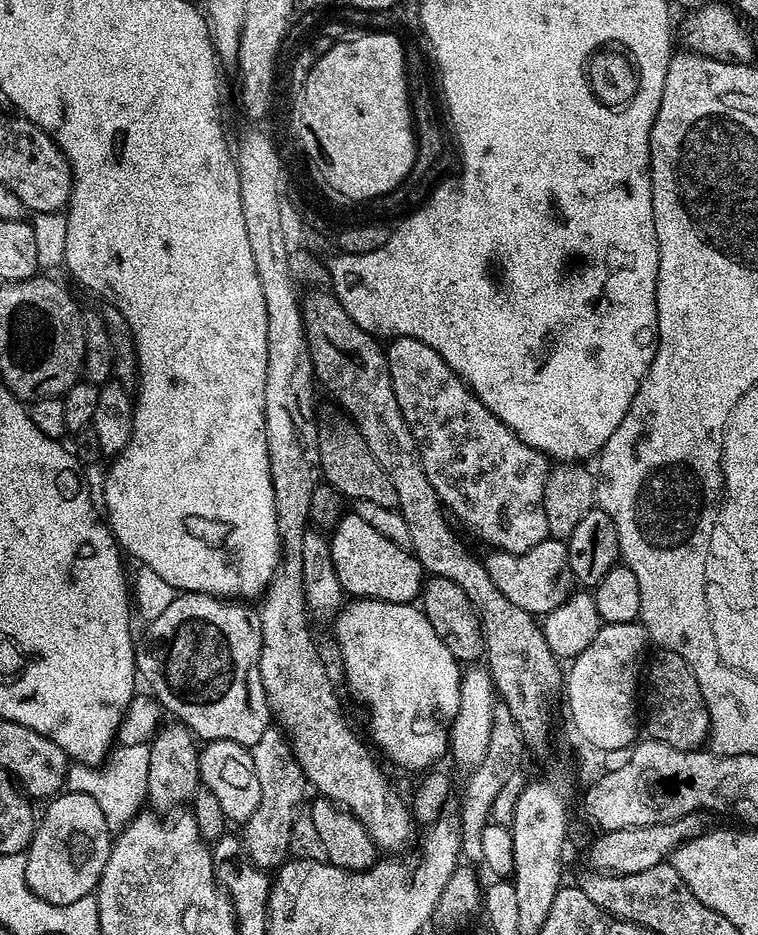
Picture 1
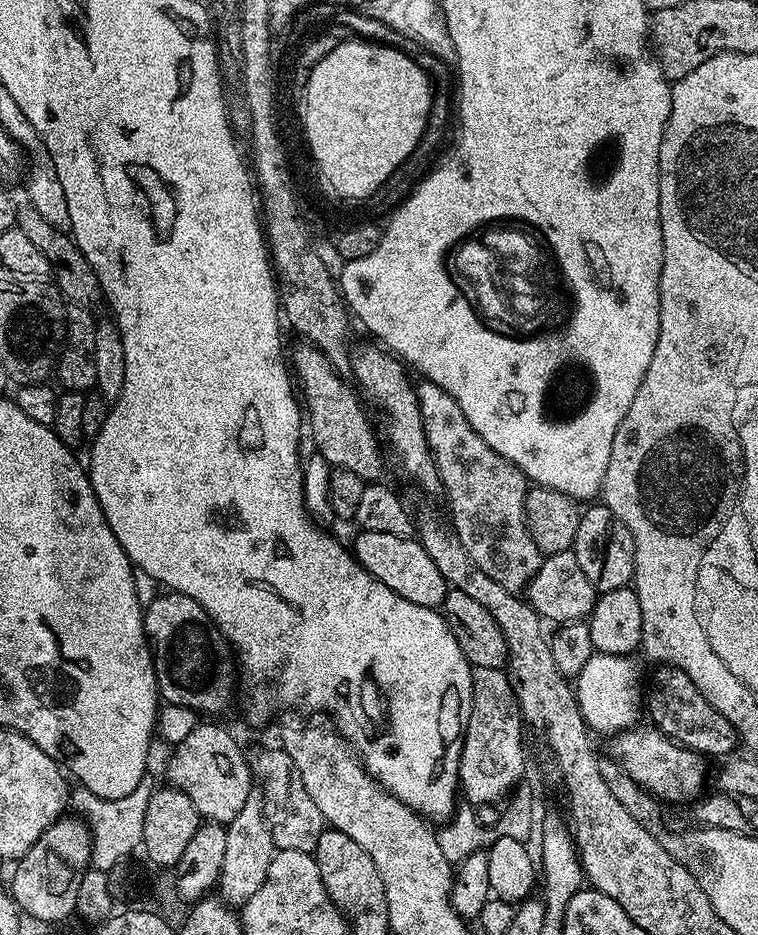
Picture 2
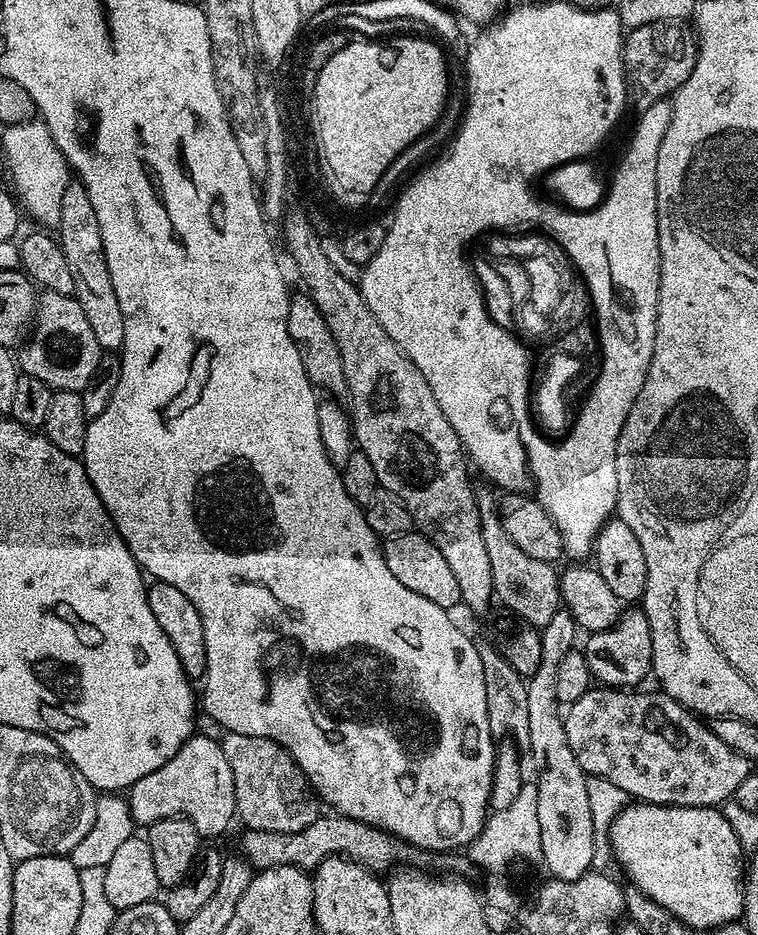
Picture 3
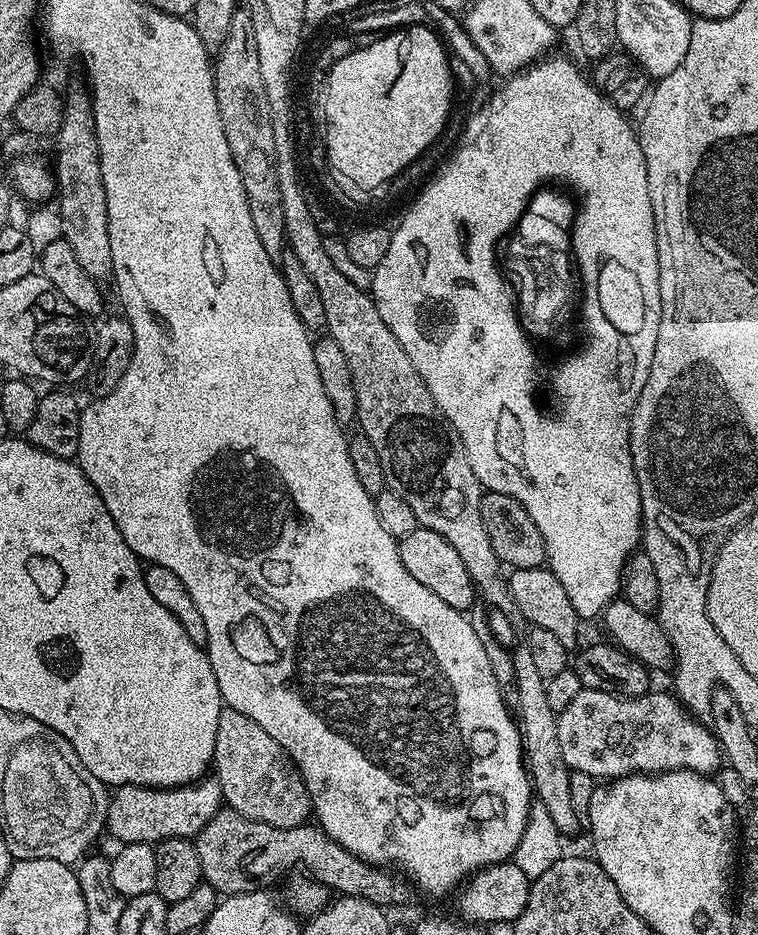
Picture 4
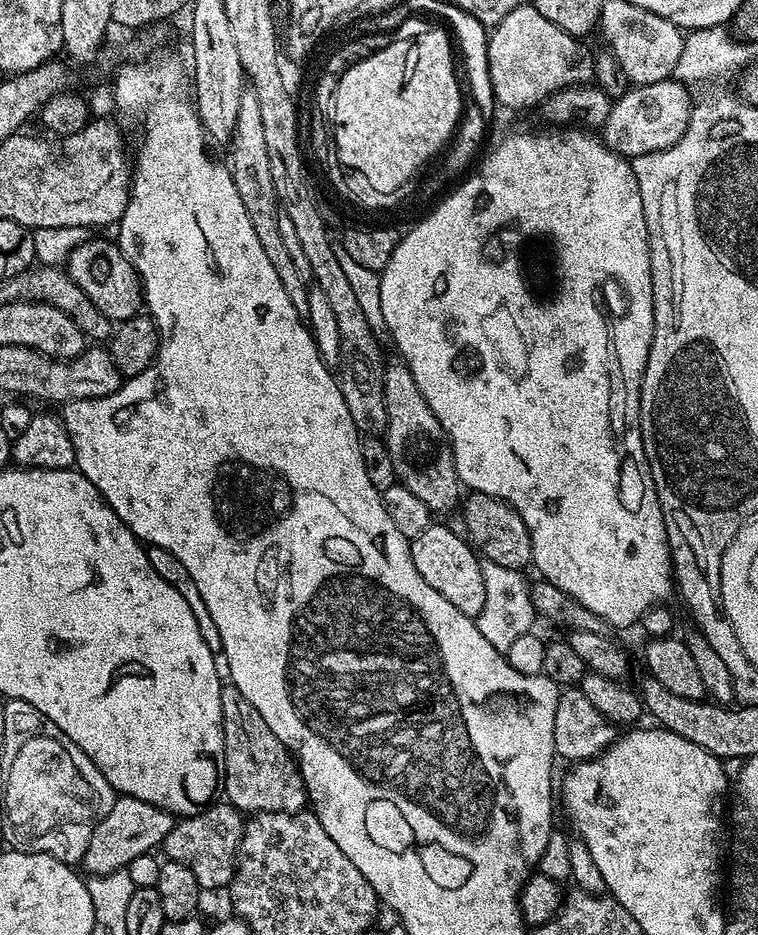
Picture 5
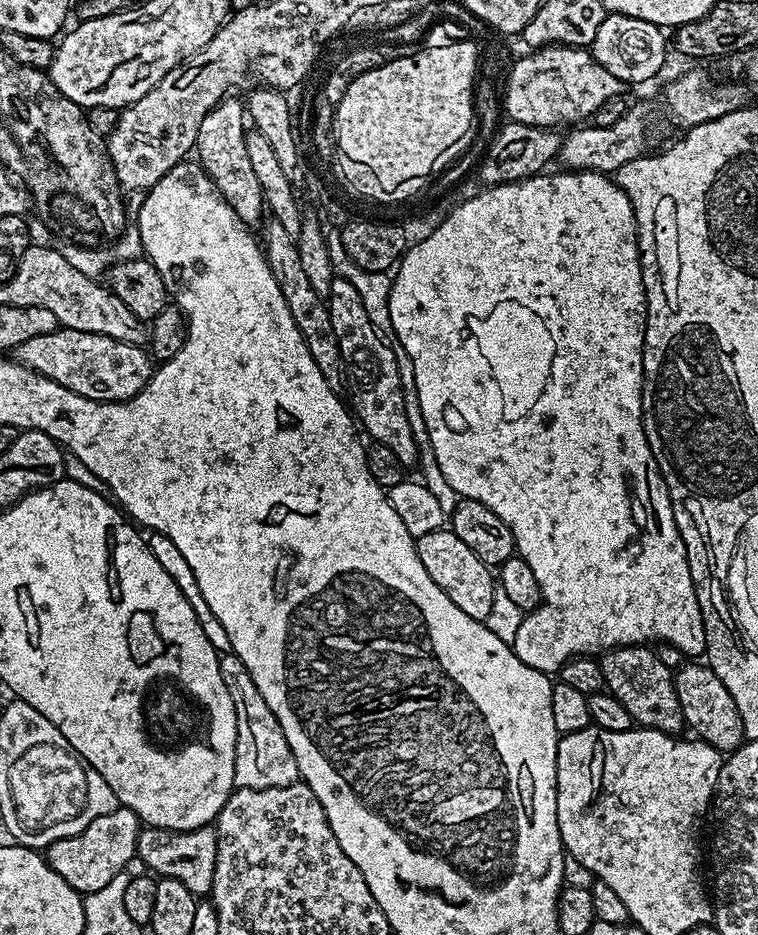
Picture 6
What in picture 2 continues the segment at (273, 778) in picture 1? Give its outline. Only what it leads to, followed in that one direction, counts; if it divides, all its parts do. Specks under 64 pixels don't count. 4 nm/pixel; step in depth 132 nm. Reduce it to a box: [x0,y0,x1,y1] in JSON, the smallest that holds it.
[218,791,278,906]

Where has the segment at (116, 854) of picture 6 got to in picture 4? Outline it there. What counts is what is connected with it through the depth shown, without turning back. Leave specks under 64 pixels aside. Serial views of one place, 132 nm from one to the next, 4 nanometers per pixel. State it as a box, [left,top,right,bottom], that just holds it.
[106,778,224,846]

